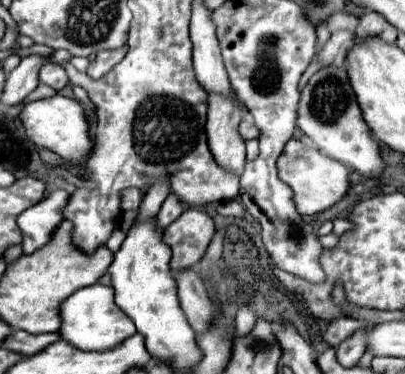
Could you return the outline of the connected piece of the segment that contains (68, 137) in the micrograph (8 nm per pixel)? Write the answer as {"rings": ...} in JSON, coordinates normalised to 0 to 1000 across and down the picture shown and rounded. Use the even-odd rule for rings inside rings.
{"rings":[[[131,254],[131,259],[62,275],[52,302],[47,302],[47,324],[52,324],[72,377],[81,377],[86,388],[96,388],[106,398],[141,409],[160,430],[200,436],[200,425],[205,425],[205,436],[210,436],[215,414],[230,398],[230,377],[220,361],[220,334],[215,334],[205,286],[185,265],[170,265],[156,254]],[[185,409],[195,409],[195,420]]]}

